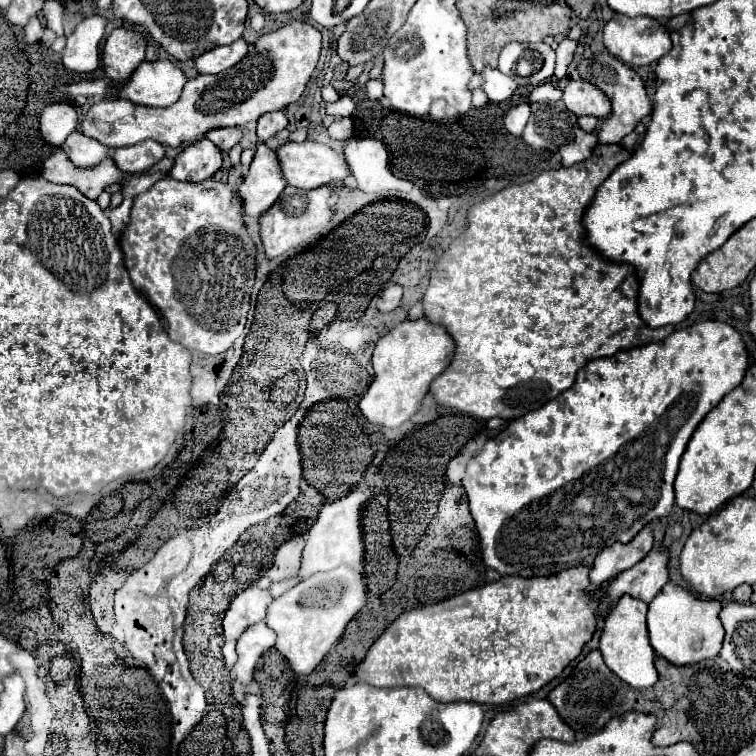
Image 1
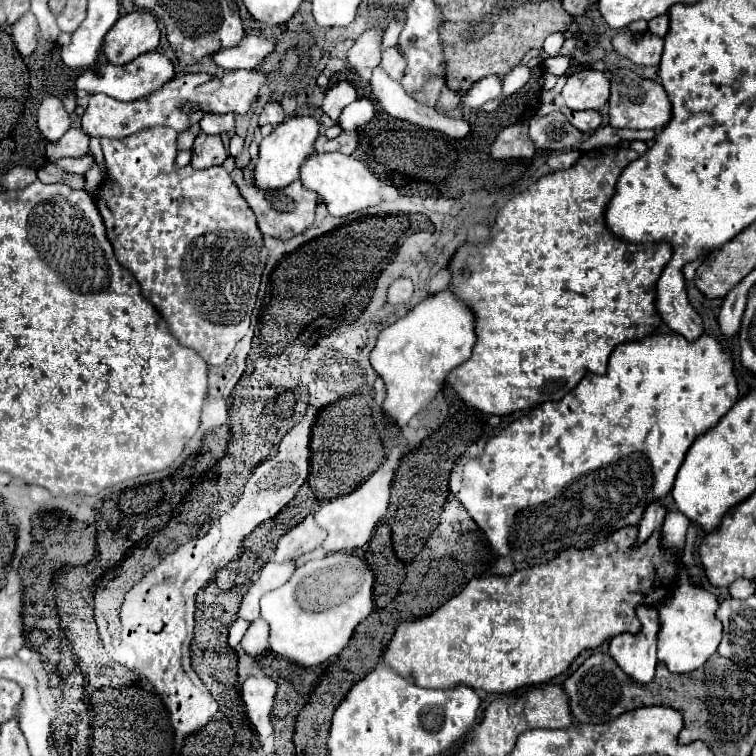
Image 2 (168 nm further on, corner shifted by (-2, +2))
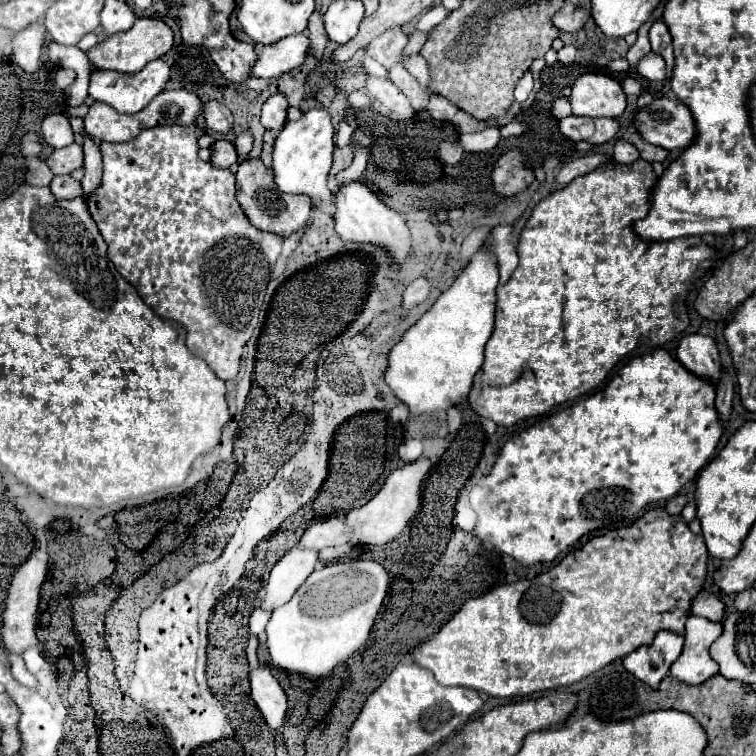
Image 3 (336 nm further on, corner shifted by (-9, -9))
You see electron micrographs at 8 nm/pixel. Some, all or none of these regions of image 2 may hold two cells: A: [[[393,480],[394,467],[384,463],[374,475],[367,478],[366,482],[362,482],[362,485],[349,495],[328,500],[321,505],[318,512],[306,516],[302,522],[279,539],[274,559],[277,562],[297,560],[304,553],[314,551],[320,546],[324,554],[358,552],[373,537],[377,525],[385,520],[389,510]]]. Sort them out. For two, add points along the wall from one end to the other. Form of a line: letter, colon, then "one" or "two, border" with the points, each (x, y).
A: two, border (315, 514), (314, 519), (326, 532), (325, 539), (321, 545)

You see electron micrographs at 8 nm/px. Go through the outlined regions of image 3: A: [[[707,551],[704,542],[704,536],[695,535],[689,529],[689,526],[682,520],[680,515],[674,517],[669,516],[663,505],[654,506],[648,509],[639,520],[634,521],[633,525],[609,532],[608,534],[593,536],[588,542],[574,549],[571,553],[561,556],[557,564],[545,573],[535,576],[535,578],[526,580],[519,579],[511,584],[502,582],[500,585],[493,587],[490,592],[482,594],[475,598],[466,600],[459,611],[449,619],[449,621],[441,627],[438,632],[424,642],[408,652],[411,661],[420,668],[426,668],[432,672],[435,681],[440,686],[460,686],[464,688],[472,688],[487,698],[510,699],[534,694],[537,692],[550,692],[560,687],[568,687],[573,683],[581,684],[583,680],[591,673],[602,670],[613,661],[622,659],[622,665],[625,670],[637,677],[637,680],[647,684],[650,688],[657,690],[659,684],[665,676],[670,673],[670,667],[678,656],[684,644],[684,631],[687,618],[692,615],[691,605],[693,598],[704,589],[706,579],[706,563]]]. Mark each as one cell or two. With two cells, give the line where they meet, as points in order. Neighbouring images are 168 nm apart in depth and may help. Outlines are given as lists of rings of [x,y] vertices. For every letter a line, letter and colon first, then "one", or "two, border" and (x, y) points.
A: two, border (683, 635), (668, 629), (661, 629), (655, 634), (650, 644), (641, 645), (621, 658)

